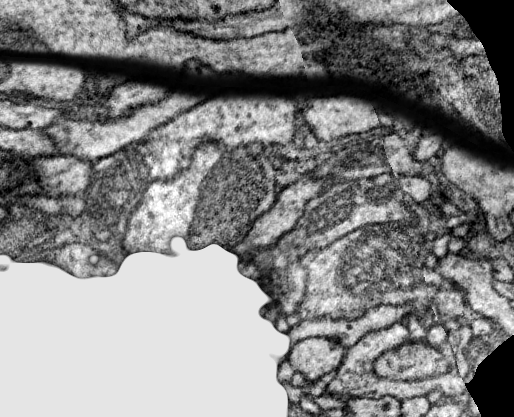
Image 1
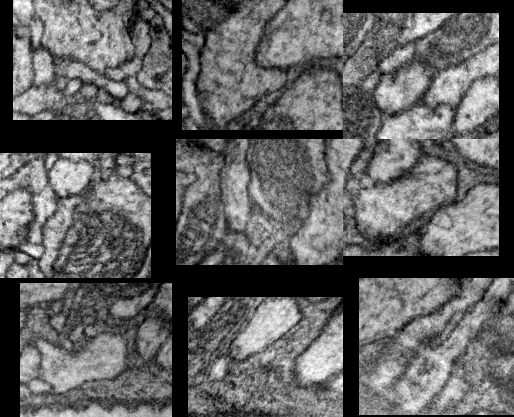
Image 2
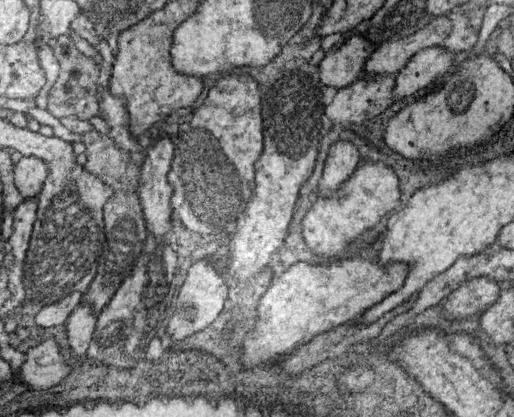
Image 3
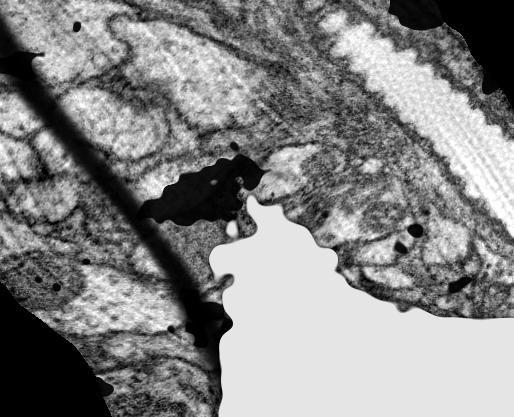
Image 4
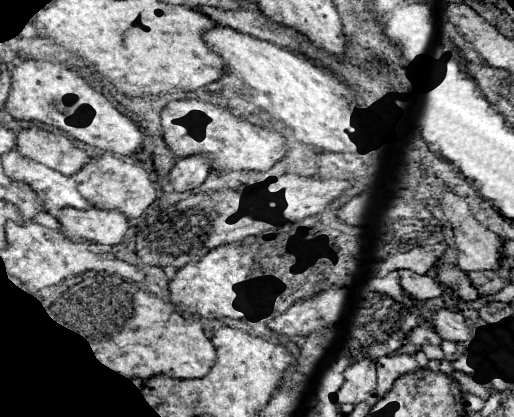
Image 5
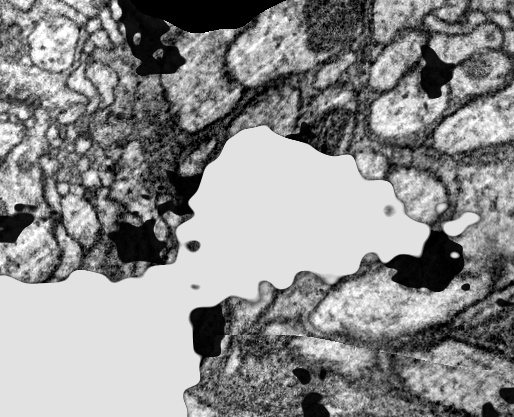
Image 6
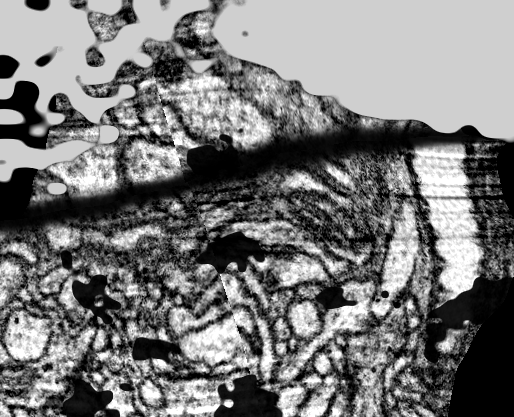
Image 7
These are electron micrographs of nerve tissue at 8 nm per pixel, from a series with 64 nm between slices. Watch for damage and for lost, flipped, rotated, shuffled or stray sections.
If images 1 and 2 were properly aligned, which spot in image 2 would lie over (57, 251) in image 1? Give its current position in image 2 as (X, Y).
(350, 52)

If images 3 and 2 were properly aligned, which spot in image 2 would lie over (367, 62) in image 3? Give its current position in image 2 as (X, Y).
(431, 79)

